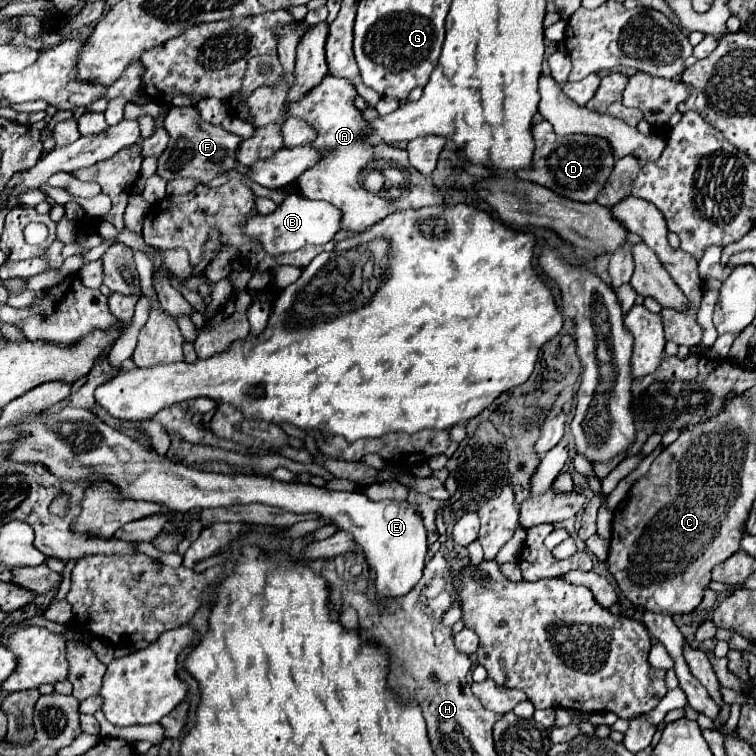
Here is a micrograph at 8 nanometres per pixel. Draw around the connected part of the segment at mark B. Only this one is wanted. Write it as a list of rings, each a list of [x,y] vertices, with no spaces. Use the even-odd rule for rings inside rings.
[[[292,193],[292,195],[286,195],[284,201],[272,213],[268,215],[256,213],[254,217],[246,219],[240,227],[246,237],[256,239],[268,255],[276,257],[276,255],[298,251],[310,243],[312,245],[328,243],[340,229],[340,211],[332,207],[330,203],[304,199],[298,193]]]

